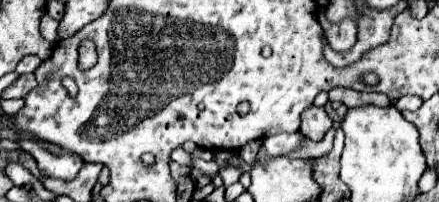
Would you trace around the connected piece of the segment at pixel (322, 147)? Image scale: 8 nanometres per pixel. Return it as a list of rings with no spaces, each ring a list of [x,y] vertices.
[[[328,131],[324,141],[315,143],[310,139],[305,139],[294,151],[288,153],[286,157],[290,159],[316,159],[322,157],[322,155],[328,154],[328,151],[332,149],[332,141],[334,141],[334,131]]]

